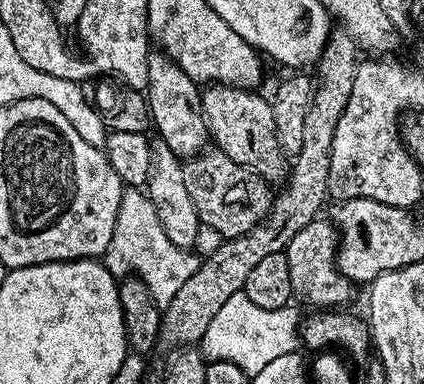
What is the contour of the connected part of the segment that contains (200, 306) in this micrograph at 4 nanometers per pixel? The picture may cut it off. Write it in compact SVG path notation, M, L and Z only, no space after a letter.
M344 31L332 32L327 39L327 45L323 49L323 56L317 62L319 69L319 81L314 82L311 94L311 106L305 115L305 135L301 135L301 151L294 154L289 165L289 172L283 189L274 194L273 200L260 224L257 224L239 237L228 237L212 251L208 257L204 256L199 263L199 269L192 275L183 286L177 290L177 295L162 310L159 318L159 339L162 348L178 351L184 347L195 347L200 344L209 331L209 323L213 323L213 315L225 307L229 298L242 294L245 279L249 279L249 271L265 259L265 255L273 255L286 250L289 239L301 231L301 227L309 227L309 223L320 216L323 204L329 201L327 195L327 180L329 179L329 155L333 151L333 131L337 131L337 122L341 120L341 111L345 111L345 103L349 103L349 91L353 91L353 79L357 68L357 46L353 38Z

